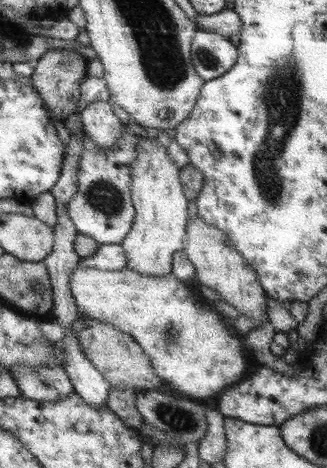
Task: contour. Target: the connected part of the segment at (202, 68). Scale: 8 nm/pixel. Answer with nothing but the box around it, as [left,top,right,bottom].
[191,30,238,81]

